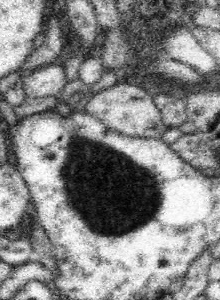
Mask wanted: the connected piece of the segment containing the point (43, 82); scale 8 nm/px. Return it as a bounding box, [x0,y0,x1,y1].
[20,59,67,98]

